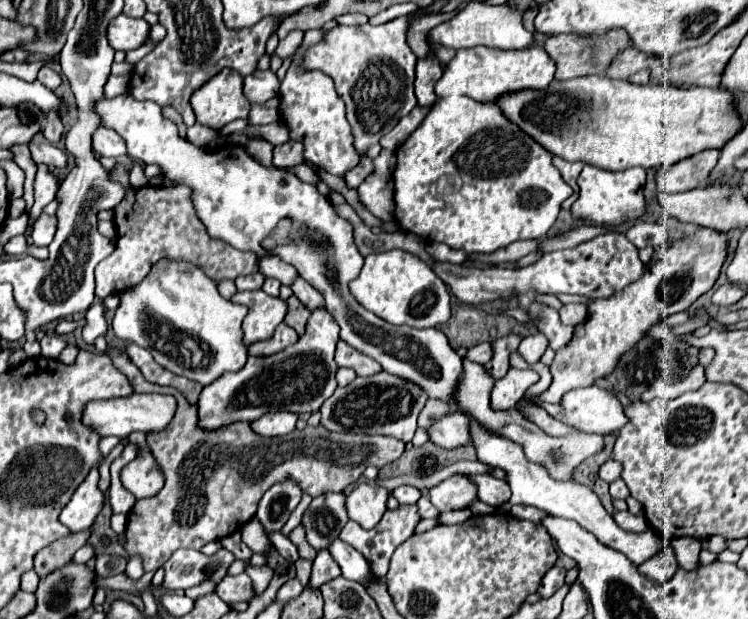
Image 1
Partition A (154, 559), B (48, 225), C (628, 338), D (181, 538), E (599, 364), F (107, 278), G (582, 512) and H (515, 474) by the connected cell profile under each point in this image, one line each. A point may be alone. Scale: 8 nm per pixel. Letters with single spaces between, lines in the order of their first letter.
A D
B
C E
F
G H

